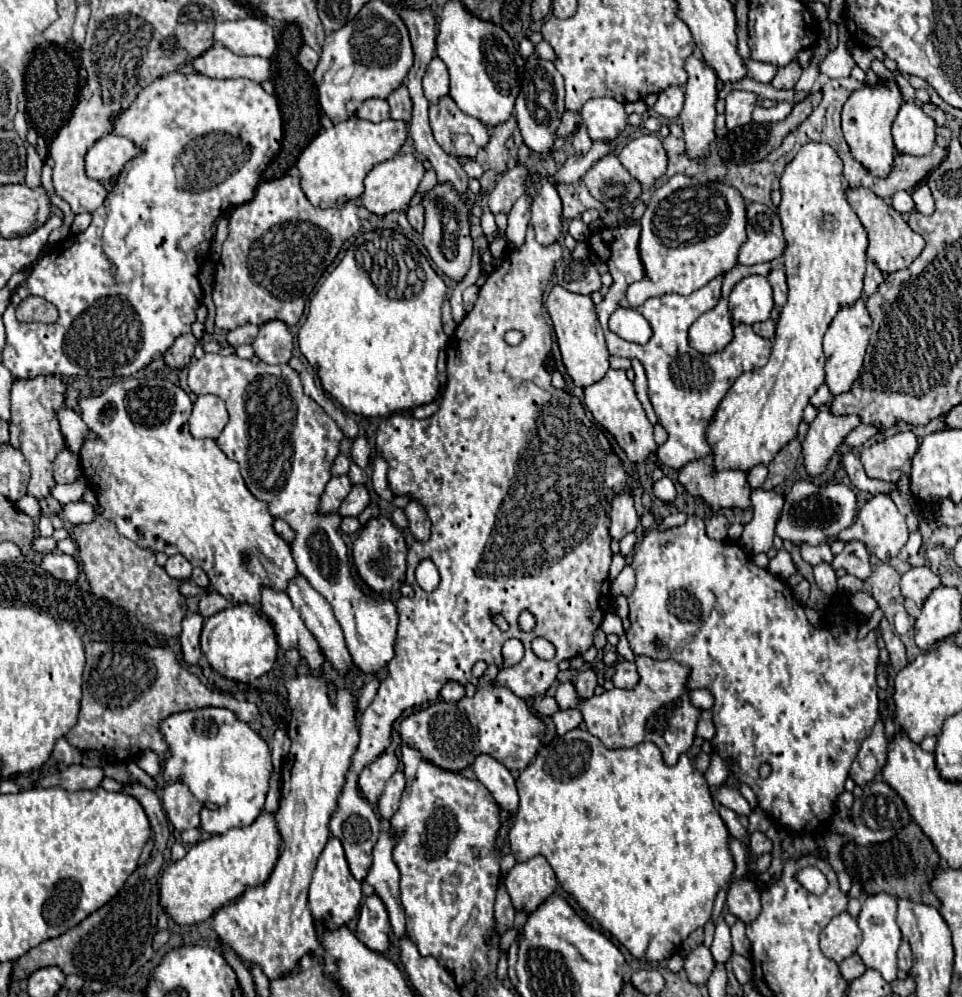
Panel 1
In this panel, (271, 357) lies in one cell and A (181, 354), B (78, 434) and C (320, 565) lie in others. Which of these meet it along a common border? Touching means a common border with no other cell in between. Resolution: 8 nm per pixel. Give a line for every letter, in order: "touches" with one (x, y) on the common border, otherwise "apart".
A: apart
B: apart
C: touches (273, 364)

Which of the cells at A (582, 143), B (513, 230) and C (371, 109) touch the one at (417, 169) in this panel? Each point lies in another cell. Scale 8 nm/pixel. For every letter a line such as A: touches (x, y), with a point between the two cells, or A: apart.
A: apart
B: apart
C: apart

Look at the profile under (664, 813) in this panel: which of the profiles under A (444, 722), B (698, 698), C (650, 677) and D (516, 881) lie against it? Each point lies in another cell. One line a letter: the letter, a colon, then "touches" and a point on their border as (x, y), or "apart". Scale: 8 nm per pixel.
A: touches (530, 761)
B: apart
C: touches (635, 745)
D: touches (547, 863)

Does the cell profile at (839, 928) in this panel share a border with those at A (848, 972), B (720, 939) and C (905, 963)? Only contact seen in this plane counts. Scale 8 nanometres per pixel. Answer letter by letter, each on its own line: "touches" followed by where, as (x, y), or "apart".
A: touches (847, 957)
B: apart
C: apart

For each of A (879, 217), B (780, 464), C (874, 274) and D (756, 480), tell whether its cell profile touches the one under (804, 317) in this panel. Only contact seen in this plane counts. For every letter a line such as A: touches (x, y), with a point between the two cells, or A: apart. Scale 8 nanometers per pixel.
A: touches (859, 221)
B: touches (780, 449)
C: touches (863, 278)
D: touches (757, 465)

